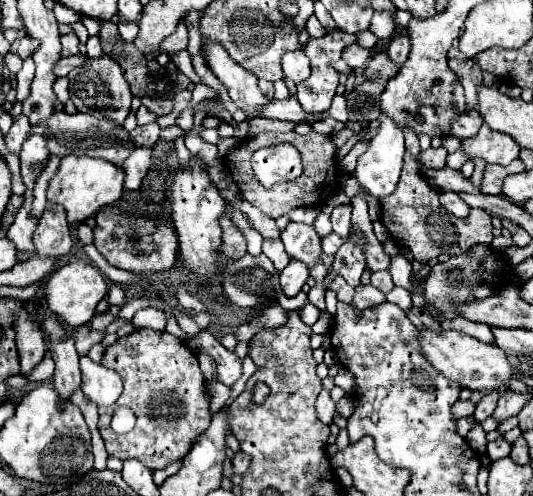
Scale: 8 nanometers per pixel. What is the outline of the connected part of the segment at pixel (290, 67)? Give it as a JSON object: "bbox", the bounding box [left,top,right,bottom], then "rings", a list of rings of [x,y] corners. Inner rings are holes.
{"bbox":[282,52,310,84],"rings":[[[286,52],[282,56],[282,68],[284,68],[284,76],[294,84],[310,76],[310,60],[302,52]]]}

